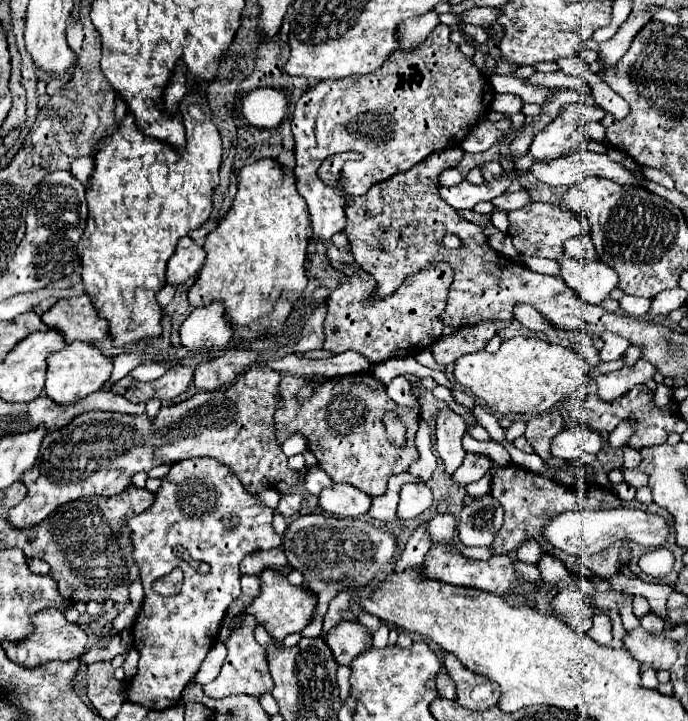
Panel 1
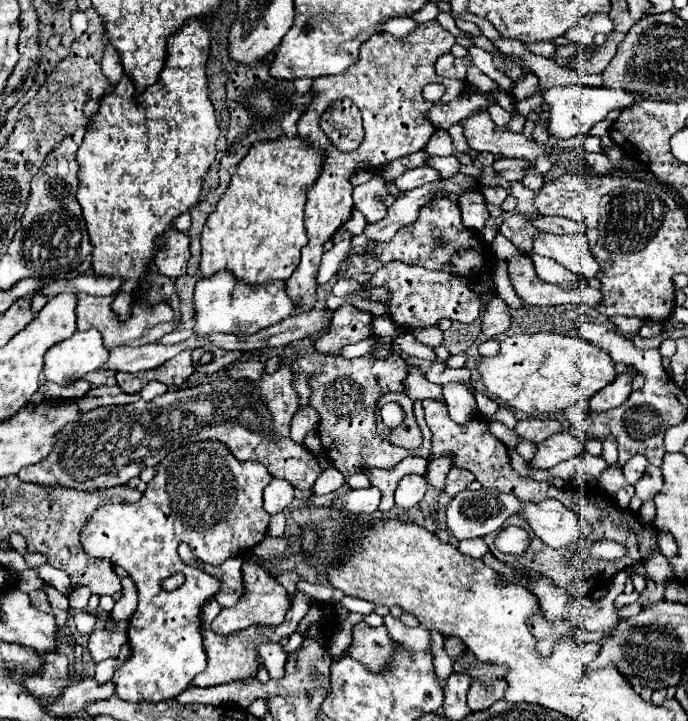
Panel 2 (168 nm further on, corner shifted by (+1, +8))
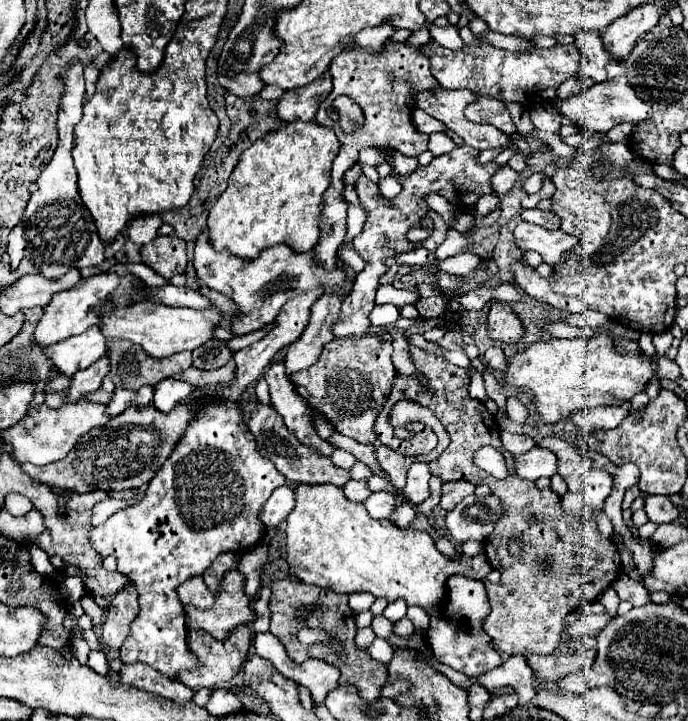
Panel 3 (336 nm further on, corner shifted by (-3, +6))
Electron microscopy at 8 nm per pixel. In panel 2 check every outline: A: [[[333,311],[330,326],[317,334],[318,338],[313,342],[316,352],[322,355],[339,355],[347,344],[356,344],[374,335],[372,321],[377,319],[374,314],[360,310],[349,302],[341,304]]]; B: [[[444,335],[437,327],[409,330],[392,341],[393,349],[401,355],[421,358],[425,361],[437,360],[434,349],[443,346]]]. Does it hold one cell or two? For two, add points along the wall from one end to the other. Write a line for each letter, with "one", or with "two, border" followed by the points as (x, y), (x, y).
A: one
B: two, border (408, 332), (421, 342), (433, 349)

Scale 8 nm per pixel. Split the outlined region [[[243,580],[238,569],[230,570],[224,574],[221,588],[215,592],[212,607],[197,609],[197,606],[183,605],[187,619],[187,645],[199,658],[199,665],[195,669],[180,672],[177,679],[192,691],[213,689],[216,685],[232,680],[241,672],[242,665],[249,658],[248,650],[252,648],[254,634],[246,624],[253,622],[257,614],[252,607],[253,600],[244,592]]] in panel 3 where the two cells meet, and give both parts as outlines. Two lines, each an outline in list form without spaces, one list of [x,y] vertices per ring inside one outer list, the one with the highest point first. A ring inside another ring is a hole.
[[[238,569],[230,570],[224,574],[220,583],[221,588],[215,592],[215,601],[212,607],[197,609],[197,606],[183,605],[187,619],[187,631],[192,629],[204,630],[215,640],[221,641],[222,639],[226,639],[228,634],[232,633],[232,630],[235,630],[237,626],[253,622],[257,614],[255,614],[255,610],[252,607],[253,600],[244,592],[243,580],[244,577],[238,572]]]
[[[246,625],[237,626],[226,639],[221,641],[215,640],[204,630],[187,631],[188,648],[199,658],[199,665],[196,665],[195,669],[180,672],[177,679],[192,691],[201,688],[213,689],[216,685],[222,685],[228,680],[232,680],[236,674],[241,672],[242,665],[249,658],[248,650],[252,648],[253,635]]]

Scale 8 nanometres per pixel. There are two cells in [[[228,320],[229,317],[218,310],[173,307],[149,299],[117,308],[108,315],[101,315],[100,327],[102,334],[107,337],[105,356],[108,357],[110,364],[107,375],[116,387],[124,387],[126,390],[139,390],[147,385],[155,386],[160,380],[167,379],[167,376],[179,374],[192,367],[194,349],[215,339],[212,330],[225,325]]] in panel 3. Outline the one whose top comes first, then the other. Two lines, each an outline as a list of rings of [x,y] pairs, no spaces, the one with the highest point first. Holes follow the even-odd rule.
[[[146,299],[117,308],[108,315],[101,315],[101,330],[107,338],[121,338],[141,346],[152,358],[166,358],[183,351],[194,351],[206,342],[215,339],[212,330],[223,326],[229,320],[218,310],[195,310],[173,307]]]
[[[121,338],[106,339],[105,356],[109,359],[110,369],[108,376],[116,387],[124,387],[126,390],[139,390],[143,386],[155,386],[160,380],[167,379],[167,376],[179,374],[187,368],[192,367],[193,351],[183,351],[166,358],[152,358],[141,349],[139,345]]]

